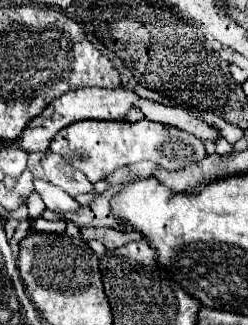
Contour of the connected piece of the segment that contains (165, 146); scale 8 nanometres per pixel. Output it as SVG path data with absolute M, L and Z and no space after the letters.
M83 120L75 122L59 132L49 146L51 152L67 158L77 170L81 170L93 184L105 180L115 168L135 164L141 160L151 160L165 170L179 170L183 166L195 164L207 156L205 144L195 136L151 120L139 120L135 124L127 122L101 122L101 120Z

